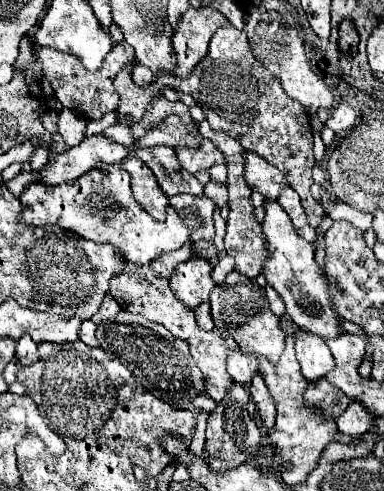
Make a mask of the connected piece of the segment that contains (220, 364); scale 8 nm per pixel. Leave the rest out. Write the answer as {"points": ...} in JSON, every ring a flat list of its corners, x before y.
{"points":[[188,242,178,250,162,253,149,265,139,267,136,264,127,262,125,263,123,274,111,278,111,290,109,290,109,294,121,304,121,308,125,308,125,310,129,310,133,314,141,314,141,316,145,316,151,322,159,322,173,336,183,338,189,344,189,350,191,350,191,356,193,356,195,364,207,376,207,392,209,392,209,396,215,402,219,402,219,400,223,400,225,392,233,386,233,380,227,374,227,354,229,354,227,342,225,342,223,334,217,332,217,328,211,331,201,330,195,324,195,312,191,308,183,306,175,298,173,290,169,288,169,278,171,278,175,266,181,264,181,262,185,262,185,260,189,260,191,257,192,246]]}

